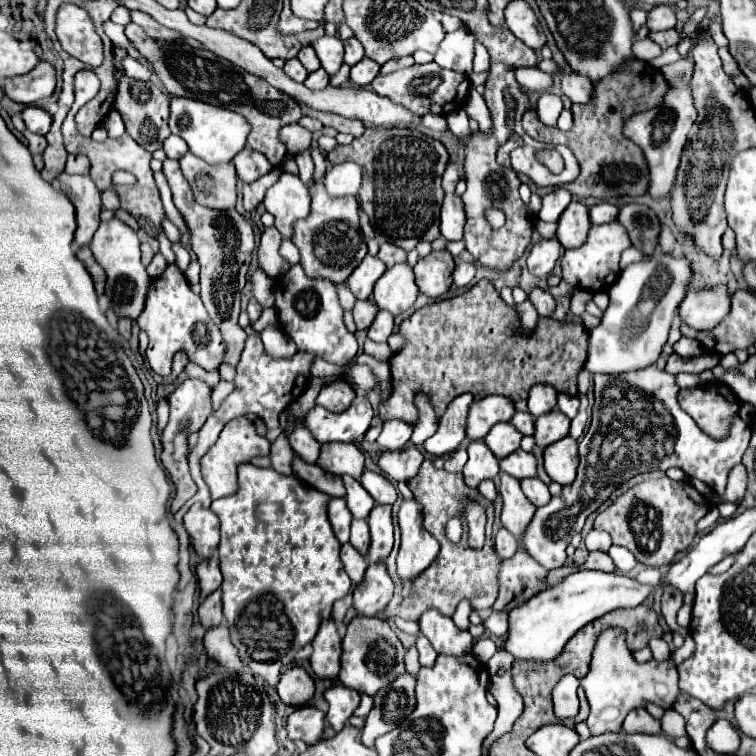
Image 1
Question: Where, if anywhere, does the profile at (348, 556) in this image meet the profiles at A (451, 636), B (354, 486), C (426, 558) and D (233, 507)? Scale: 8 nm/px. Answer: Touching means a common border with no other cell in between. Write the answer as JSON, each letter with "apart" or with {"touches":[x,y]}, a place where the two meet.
{"A":"apart","B":"apart","C":"apart","D":{"touches":[343,567]}}

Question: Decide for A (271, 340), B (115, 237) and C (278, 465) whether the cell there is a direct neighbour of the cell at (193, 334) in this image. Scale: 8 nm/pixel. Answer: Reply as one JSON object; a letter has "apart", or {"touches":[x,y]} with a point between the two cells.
{"A":"apart","B":{"touches":[145,299]},"C":"apart"}

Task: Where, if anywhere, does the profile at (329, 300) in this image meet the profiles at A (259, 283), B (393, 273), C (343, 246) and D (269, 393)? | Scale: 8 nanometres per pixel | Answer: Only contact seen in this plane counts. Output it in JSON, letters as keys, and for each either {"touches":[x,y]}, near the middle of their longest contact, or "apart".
{"A":{"touches":[273,293]},"B":"apart","C":{"touches":[316,277]},"D":{"touches":[307,352]}}

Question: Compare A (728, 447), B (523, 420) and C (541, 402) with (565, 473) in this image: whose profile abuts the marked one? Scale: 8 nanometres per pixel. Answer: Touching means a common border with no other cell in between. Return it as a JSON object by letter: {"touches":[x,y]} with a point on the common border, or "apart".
{"A":{"touches":[576,468]},"B":"apart","C":"apart"}

